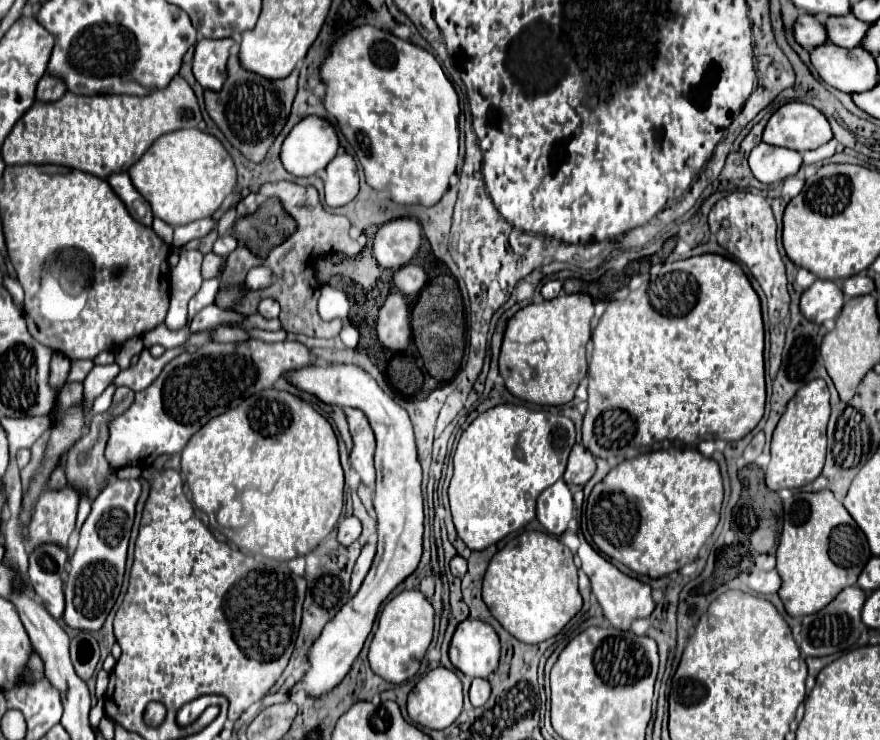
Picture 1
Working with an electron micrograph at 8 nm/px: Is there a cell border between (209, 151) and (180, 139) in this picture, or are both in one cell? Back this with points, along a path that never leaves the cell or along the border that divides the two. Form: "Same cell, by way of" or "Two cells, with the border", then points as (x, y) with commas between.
Same cell, by way of (195, 148)

